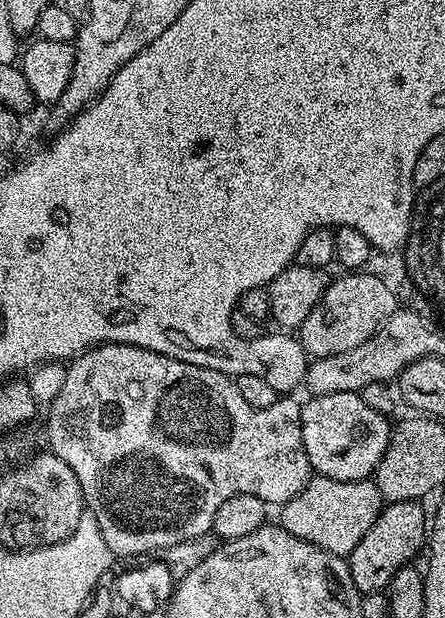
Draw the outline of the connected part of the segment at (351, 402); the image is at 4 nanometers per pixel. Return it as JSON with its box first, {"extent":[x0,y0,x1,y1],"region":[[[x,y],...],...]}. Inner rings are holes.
{"extent":[302,392,391,482],"region":[[[358,392],[315,394],[307,399],[302,402],[302,435],[311,471],[323,478],[345,482],[369,479],[390,443],[391,419],[364,404]]]}

